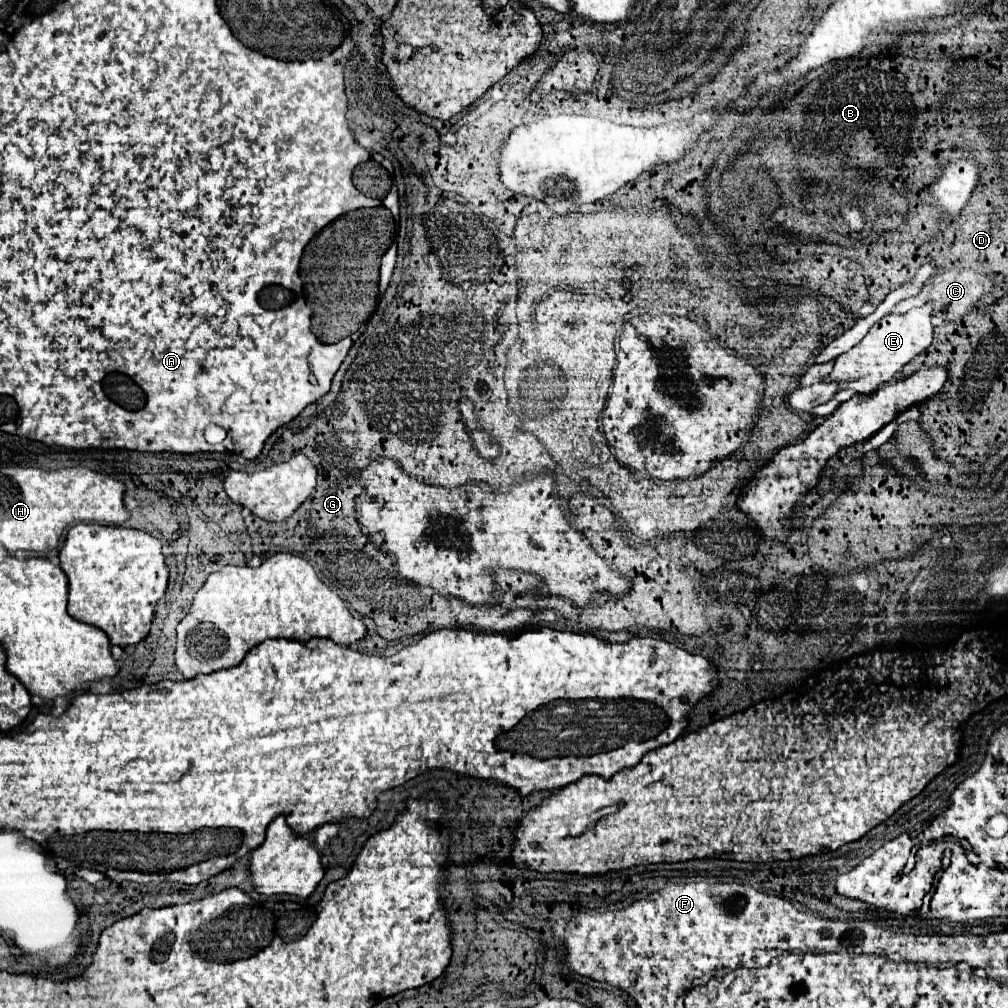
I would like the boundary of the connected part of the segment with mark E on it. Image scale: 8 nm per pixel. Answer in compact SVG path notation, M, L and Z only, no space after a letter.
M925 302L915 312L887 314L885 318L881 318L871 326L867 336L857 346L853 346L835 360L835 366L831 374L825 378L825 382L837 380L841 384L841 390L853 388L857 394L871 394L877 386L889 382L903 364L911 362L917 354L929 348L933 340L931 316L933 316L933 302Z

